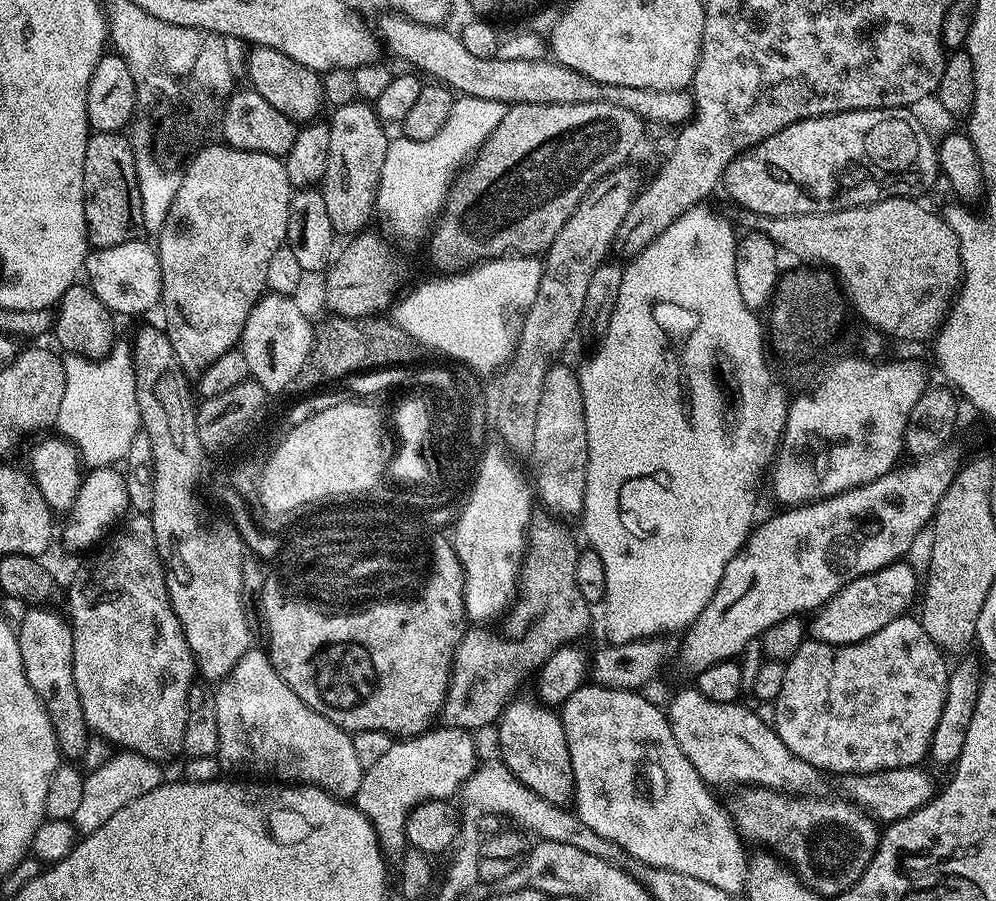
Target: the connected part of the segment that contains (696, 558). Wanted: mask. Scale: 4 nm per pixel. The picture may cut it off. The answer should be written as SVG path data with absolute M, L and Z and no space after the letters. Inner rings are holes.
M697 206L691 208L686 214L682 214L674 221L669 228L662 230L662 234L658 238L654 238L654 242L650 242L650 246L642 249L633 260L627 261L623 265L624 277L622 278L622 290L618 290L618 302L614 306L614 314L608 323L606 334L599 341L596 353L589 358L584 364L584 369L579 369L580 389L582 390L582 398L584 399L584 413L586 414L586 438L588 439L588 468L586 469L586 494L584 495L584 510L582 513L582 521L584 520L584 536L587 547L594 549L598 554L598 558L602 558L602 566L606 566L606 594L602 601L602 609L604 608L604 628L608 631L607 639L613 644L626 644L631 640L646 640L649 638L659 637L660 632L676 632L687 629L692 624L698 614L702 614L702 610L706 610L706 602L710 602L710 598L714 598L714 590L718 590L718 582L722 582L722 574L726 570L726 566L730 562L730 558L734 558L740 553L740 548L749 538L754 527L754 519L752 515L756 512L756 496L752 491L756 488L756 483L760 480L760 475L773 463L774 457L768 452L768 424L764 424L764 372L770 367L769 361L764 360L764 348L766 352L766 328L765 325L756 318L757 313L753 309L746 306L746 302L742 302L742 290L738 290L738 278L734 274L734 262L736 261L736 245L738 243L738 232L735 232L726 221L718 216L712 216L704 212L704 208ZM716 352L725 352L732 359L732 368L736 371L736 380L740 383L740 393L736 396L736 405L734 406L735 416L744 416L744 412L748 412L748 416L752 416L752 420L748 420L748 424L764 424L764 432L731 432L726 426L726 416L724 420L724 404L720 401L720 388L716 385Z

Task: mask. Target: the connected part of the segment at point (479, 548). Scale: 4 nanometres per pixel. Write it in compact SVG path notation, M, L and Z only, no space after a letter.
M488 450L481 456L472 492L461 507L464 509L456 524L456 536L451 537L464 571L464 611L472 622L491 621L491 616L499 617L509 607L534 510L534 492L529 481L525 477L524 481L519 470L507 460L509 457L500 452Z

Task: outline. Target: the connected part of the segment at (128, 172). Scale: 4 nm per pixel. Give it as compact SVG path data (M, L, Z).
M92 132L86 146L84 163L84 217L88 227L88 242L93 249L118 246L130 242L141 235L140 228L145 227L142 218L142 198L138 190L136 157L131 139L119 132Z

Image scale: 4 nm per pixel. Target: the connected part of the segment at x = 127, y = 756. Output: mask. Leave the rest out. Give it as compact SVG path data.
M124 750L91 769L92 772L89 771L84 777L81 805L78 806L73 820L77 831L87 834L98 830L111 815L118 814L123 806L156 789L166 778L161 768L163 767L155 760Z

